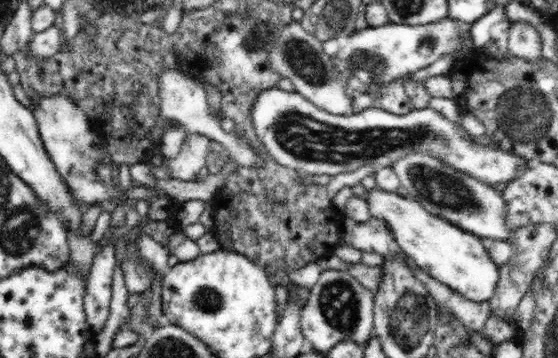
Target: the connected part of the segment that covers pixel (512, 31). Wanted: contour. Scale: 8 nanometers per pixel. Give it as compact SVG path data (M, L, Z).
M513 22L508 28L508 50L511 56L525 61L542 59L540 33L528 22Z

